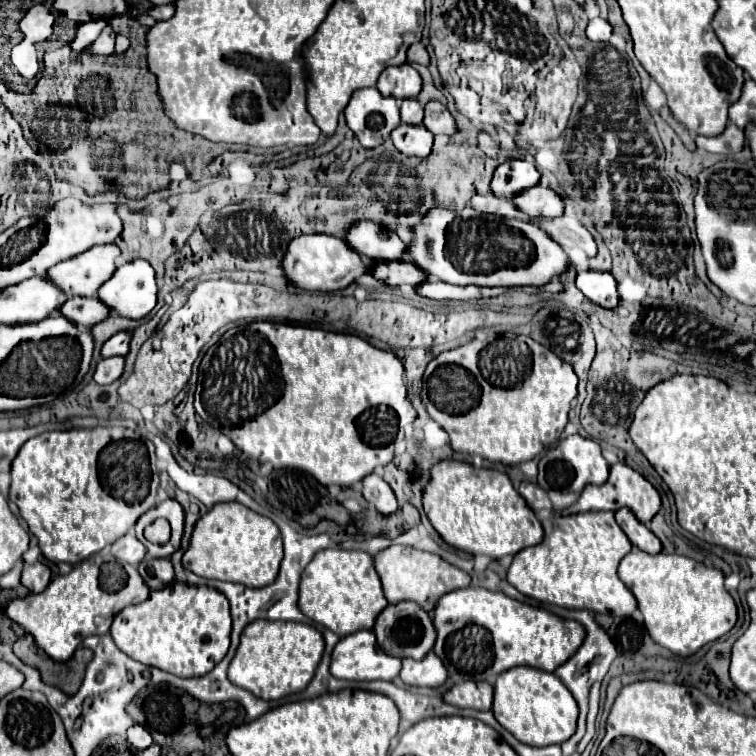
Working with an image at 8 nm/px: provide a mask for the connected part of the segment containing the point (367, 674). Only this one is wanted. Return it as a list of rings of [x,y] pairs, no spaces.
[[[357,631],[355,635],[343,637],[331,655],[331,675],[337,679],[349,679],[349,681],[393,681],[399,675],[401,659],[395,659],[383,651],[379,651],[379,645],[375,643],[373,631]]]

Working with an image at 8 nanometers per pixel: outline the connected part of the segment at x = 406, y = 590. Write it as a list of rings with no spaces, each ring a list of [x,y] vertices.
[[[391,545],[383,549],[381,553],[377,553],[375,569],[381,577],[383,591],[389,603],[399,603],[399,601],[409,599],[409,601],[419,603],[425,611],[433,611],[443,595],[455,589],[463,589],[471,583],[471,577],[465,571],[447,563],[443,557],[413,549],[413,547],[405,547],[405,545]]]

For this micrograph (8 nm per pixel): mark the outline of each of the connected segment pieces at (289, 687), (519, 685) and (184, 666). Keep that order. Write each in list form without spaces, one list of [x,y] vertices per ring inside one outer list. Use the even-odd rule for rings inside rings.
[[[255,619],[243,629],[241,643],[229,665],[229,679],[233,685],[251,691],[255,697],[271,701],[303,691],[315,675],[323,655],[323,635],[305,623],[275,623]]]
[[[513,667],[497,677],[494,684],[492,711],[495,719],[511,731],[519,741],[545,747],[567,741],[577,727],[577,703],[571,691],[553,673],[533,667]]]
[[[173,581],[159,591],[151,591],[151,597],[143,603],[125,607],[123,611],[119,611],[119,615],[111,625],[111,637],[121,651],[125,651],[129,657],[145,665],[163,669],[177,677],[207,675],[225,657],[229,649],[229,635],[231,635],[231,609],[227,597],[213,587],[191,585],[181,581]]]

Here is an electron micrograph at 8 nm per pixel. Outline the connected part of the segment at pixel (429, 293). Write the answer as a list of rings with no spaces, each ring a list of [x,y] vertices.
[[[423,283],[423,287],[415,287],[415,291],[421,297],[429,297],[429,299],[479,299],[483,297],[483,289],[481,287],[457,287],[457,285],[449,285],[449,283]]]

